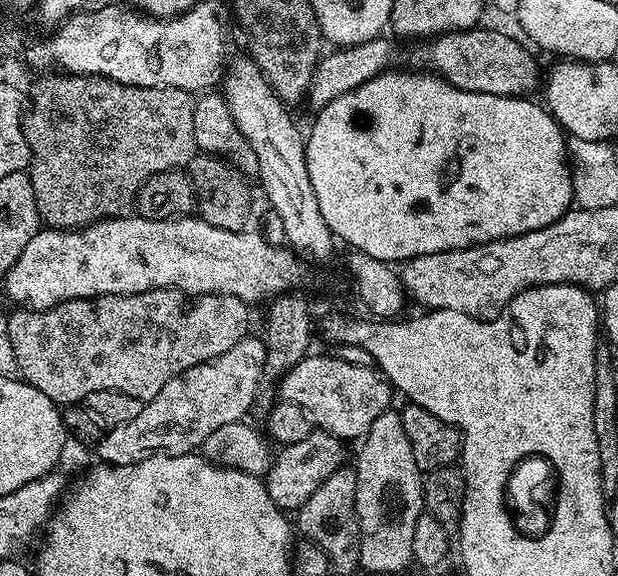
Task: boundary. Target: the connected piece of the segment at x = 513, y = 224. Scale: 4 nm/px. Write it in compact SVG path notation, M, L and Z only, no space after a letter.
M387 70L381 72L376 78L372 78L368 82L364 82L364 86L360 86L356 90L352 90L348 94L340 94L340 98L336 98L332 102L328 102L328 106L317 109L314 125L311 126L310 132L305 137L306 142L306 165L308 166L308 178L312 182L312 190L316 190L316 202L320 206L320 214L324 218L324 222L328 226L331 237L343 240L355 252L363 252L370 255L374 259L385 262L405 262L423 256L424 254L440 254L448 250L456 250L457 248L471 248L473 244L487 244L493 240L503 240L509 236L519 236L520 234L528 234L532 230L540 230L544 226L548 226L552 222L559 220L563 214L570 211L574 204L574 191L572 190L572 178L570 177L572 168L568 163L568 140L562 131L562 125L550 115L549 111L541 103L533 104L530 98L520 96L497 96L496 94L476 94L468 90L460 90L454 88L447 80L443 80L437 74L431 74L429 71L422 72L394 72L395 70Z

